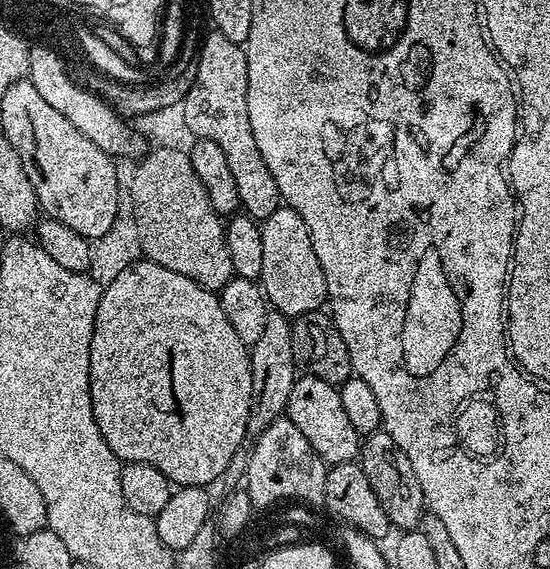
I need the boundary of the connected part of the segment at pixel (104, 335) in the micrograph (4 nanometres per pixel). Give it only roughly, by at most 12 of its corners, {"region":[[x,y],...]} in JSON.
{"region":[[136,261],[104,284],[103,441],[177,487],[247,439],[250,348],[220,298]]}

